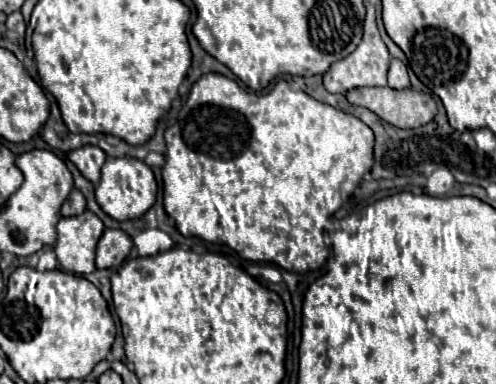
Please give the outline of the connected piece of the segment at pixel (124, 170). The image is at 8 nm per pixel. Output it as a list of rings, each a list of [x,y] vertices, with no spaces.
[[[108,158],[102,166],[102,178],[96,186],[96,202],[108,216],[124,222],[124,220],[140,218],[142,214],[146,214],[156,202],[156,192],[158,192],[158,184],[156,184],[154,172],[142,160]]]

